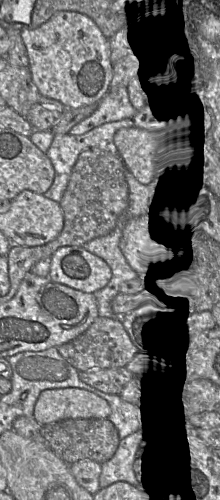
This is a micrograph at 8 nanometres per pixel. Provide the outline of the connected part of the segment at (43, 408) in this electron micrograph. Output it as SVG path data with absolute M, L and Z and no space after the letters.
M80 388L44 390L34 408L34 418L42 427L68 419L106 419L110 413L105 399Z

